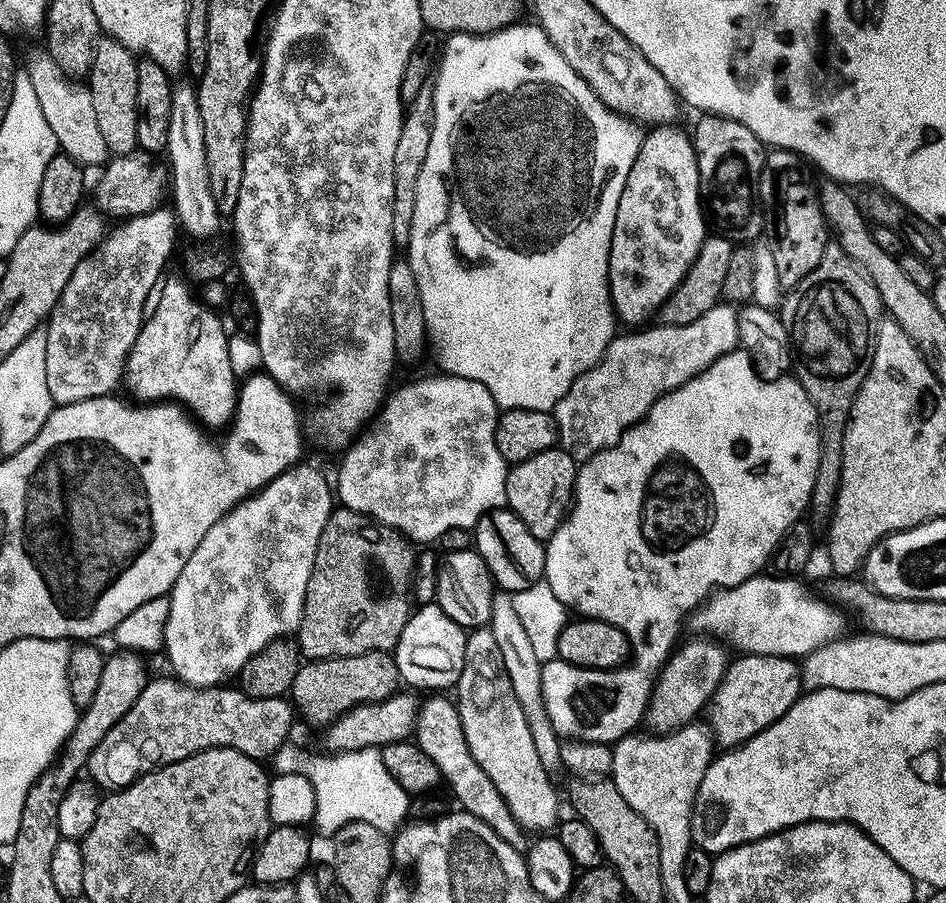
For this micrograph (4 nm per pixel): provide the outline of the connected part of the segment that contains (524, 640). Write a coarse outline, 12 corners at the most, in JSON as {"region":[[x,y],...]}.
{"region":[[498,590],[488,627],[548,776],[563,771],[561,739],[542,698],[543,661]]}

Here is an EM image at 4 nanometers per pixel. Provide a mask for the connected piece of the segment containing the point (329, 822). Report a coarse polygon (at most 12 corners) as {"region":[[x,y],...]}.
{"region":[[292,742],[275,771],[310,778],[315,827],[355,820],[392,834],[410,797],[380,748],[311,756]]}

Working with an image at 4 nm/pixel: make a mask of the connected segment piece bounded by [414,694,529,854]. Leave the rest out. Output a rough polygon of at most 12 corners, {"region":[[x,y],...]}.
{"region":[[444,694],[419,705],[414,742],[459,809],[525,853],[527,833],[469,753]]}

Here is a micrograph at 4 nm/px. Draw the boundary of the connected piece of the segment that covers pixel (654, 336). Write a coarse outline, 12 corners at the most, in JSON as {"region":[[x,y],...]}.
{"region":[[733,305],[613,336],[554,406],[583,462],[728,352]]}

